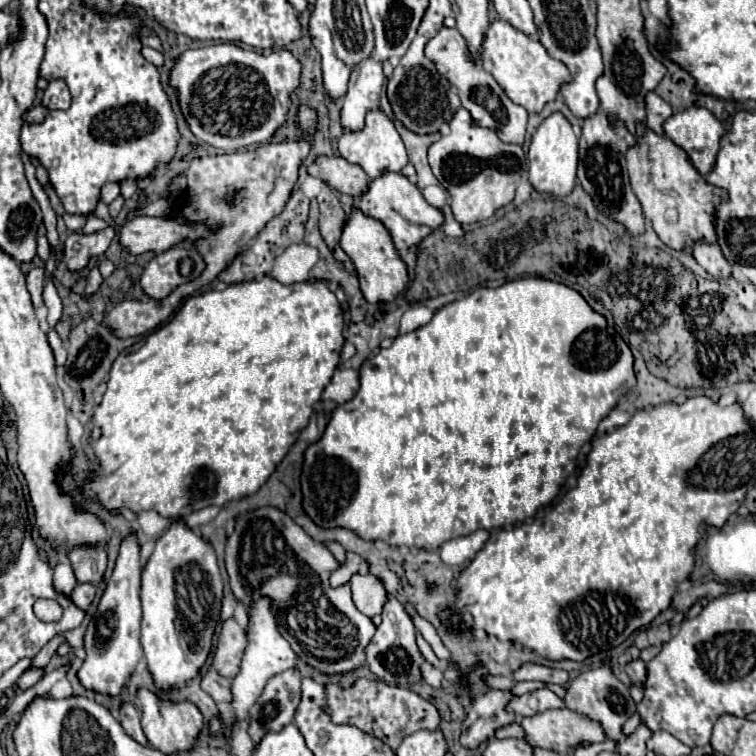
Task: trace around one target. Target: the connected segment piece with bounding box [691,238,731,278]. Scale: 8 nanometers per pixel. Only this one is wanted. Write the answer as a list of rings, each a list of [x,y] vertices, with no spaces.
[[[695,240],[695,244],[691,246],[691,254],[695,256],[695,260],[715,278],[719,276],[729,276],[731,274],[731,266],[729,262],[721,256],[721,250],[717,248],[717,244],[711,244],[707,240]]]

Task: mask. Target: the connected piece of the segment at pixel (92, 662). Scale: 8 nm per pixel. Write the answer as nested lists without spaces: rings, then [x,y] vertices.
[[[131,532],[123,538],[119,556],[107,588],[101,596],[97,612],[87,626],[85,650],[87,658],[79,670],[79,680],[85,688],[91,688],[101,694],[117,696],[127,684],[127,678],[143,658],[143,648],[139,644],[139,624],[141,624],[141,604],[139,604],[139,582],[141,582],[141,546],[137,534]]]

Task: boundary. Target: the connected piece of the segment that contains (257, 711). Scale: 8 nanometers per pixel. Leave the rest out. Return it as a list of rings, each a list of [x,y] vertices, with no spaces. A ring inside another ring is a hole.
[[[289,668],[281,674],[275,674],[263,694],[259,696],[257,704],[251,712],[249,722],[249,736],[257,746],[261,736],[271,730],[281,730],[285,724],[293,722],[295,710],[301,700],[301,674],[295,668]]]

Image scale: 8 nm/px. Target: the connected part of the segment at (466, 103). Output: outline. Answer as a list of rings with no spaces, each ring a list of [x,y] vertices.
[[[443,26],[441,32],[425,46],[425,56],[435,64],[439,74],[449,80],[449,84],[457,90],[461,106],[471,114],[475,126],[495,130],[503,142],[523,144],[527,130],[527,110],[513,104],[505,96],[505,90],[497,84],[497,80],[493,80],[493,76],[481,68],[481,64],[471,56],[467,40],[459,34],[457,28]]]

